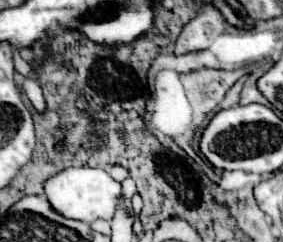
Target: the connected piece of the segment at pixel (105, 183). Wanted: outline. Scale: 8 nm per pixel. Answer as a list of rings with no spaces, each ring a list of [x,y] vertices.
[[[68,167],[44,181],[44,193],[46,193],[52,209],[56,209],[56,213],[60,213],[62,217],[92,223],[94,219],[100,219],[100,217],[112,219],[112,215],[116,211],[116,203],[122,193],[122,187],[102,169]]]

